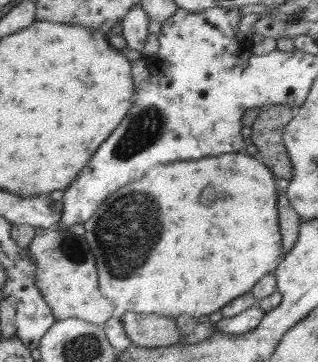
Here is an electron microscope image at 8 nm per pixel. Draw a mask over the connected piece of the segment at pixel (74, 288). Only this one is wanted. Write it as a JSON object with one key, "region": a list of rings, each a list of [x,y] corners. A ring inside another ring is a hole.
{"region":[[[36,228],[27,248],[35,260],[35,286],[55,319],[79,318],[103,326],[113,316],[113,303],[99,291],[95,257],[84,235],[56,228]]]}

